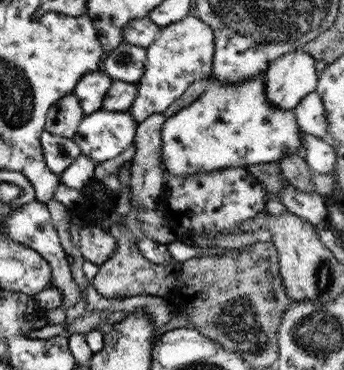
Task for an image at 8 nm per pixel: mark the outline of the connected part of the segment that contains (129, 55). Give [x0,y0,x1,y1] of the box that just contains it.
[103,41,146,83]

